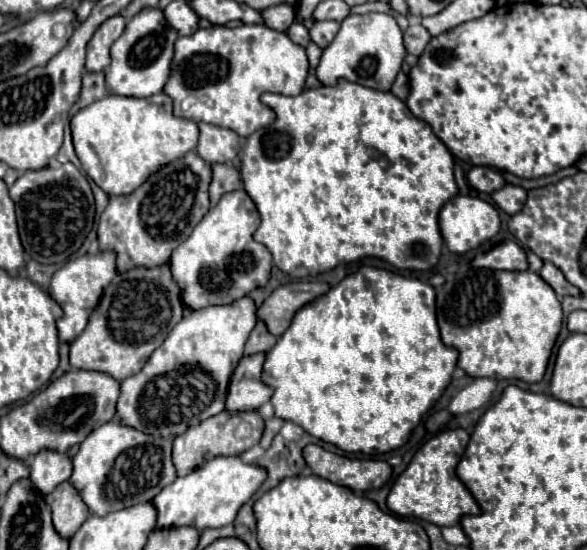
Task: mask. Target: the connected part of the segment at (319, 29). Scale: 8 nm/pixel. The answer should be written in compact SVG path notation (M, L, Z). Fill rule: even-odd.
M323 20L323 22L315 22L313 24L313 28L309 30L309 36L319 48L325 48L325 46L331 44L331 40L335 38L337 32L339 32L339 22Z

